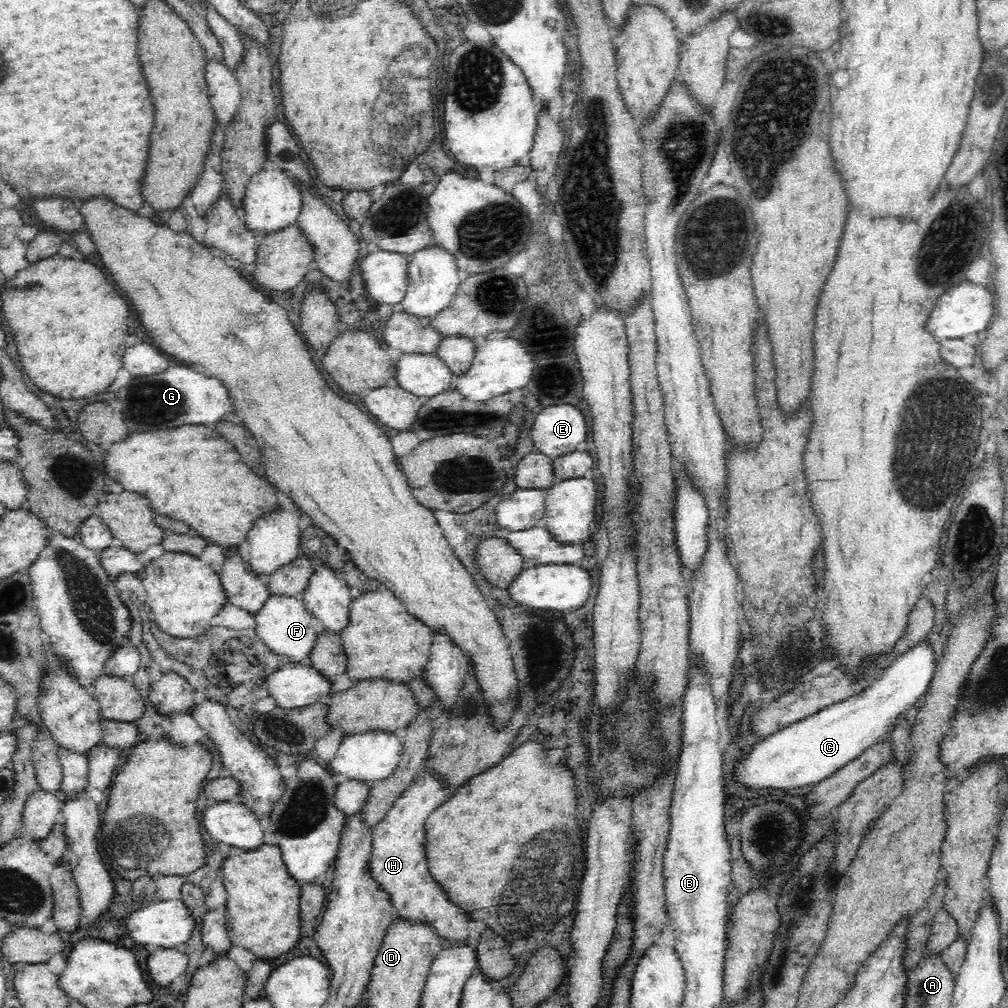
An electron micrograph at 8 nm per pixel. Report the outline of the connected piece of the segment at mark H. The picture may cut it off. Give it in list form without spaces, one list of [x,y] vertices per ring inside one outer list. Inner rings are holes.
[[[423,769],[398,796],[385,818],[374,825],[374,848],[369,864],[372,877],[388,892],[397,916],[429,922],[440,934],[441,940],[464,943],[469,940],[469,913],[452,902],[445,888],[432,877],[426,849],[426,822],[436,807],[452,798],[453,791],[447,780],[435,770]]]

